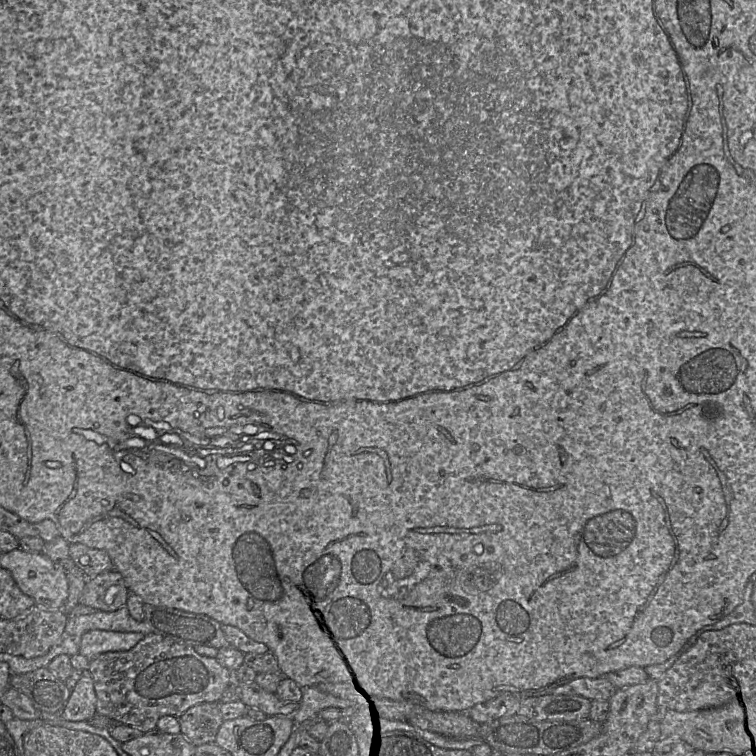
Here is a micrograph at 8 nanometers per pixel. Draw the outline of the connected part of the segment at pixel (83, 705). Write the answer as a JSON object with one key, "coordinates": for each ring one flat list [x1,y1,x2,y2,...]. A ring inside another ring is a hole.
{"coordinates":[[73,669,65,684,69,692,69,699,65,703,61,717,67,721,90,721,97,714,97,697,89,670]]}

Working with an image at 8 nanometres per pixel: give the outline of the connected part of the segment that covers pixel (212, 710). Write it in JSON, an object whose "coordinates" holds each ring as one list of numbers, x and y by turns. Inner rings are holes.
{"coordinates":[[204,703,189,708,178,717,180,735,193,748,214,743,215,735,224,722,221,720,219,703]]}

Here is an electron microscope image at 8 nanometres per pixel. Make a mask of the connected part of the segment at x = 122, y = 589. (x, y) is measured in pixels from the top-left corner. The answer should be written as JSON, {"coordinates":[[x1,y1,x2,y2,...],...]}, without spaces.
{"coordinates":[[116,569,88,578,80,604,97,611,112,612,126,606,130,590]]}

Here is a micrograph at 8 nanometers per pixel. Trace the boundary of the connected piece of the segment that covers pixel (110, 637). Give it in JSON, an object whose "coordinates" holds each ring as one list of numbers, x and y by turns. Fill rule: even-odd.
{"coordinates":[[91,630,82,636,78,654,91,662,105,653,127,652,135,647,144,636,137,632]]}

